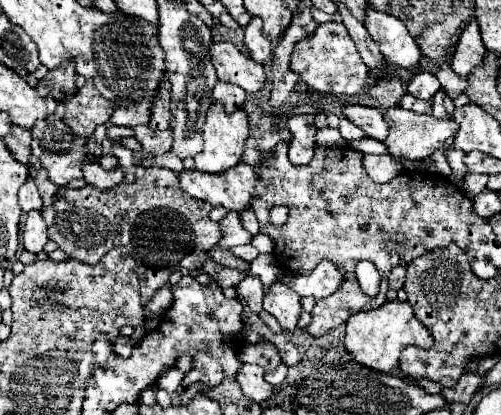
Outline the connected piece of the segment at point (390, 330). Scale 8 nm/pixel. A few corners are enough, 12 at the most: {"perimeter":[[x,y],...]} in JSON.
{"perimeter":[[391,300],[347,320],[345,348],[391,372],[409,344],[431,348],[409,302]]}

